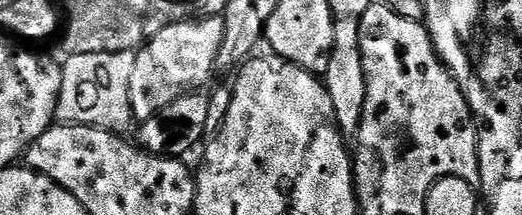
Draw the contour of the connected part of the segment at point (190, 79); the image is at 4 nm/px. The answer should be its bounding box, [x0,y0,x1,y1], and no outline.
[130,16,224,119]

